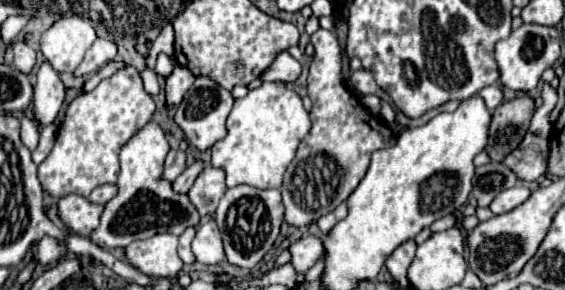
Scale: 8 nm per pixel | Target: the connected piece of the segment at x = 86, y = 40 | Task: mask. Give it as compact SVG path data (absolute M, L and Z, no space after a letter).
M79 16L59 18L41 36L41 52L57 72L75 72L95 38L89 20Z

